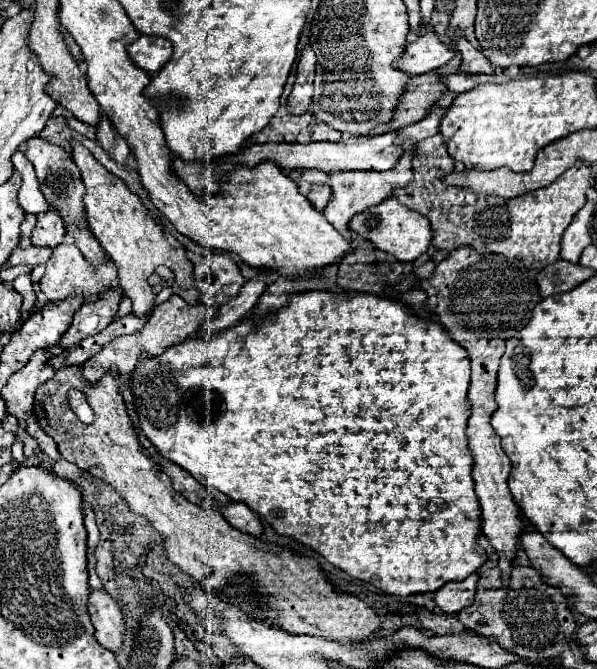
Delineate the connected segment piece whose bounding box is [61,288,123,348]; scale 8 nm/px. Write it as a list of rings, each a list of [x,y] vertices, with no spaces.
[[[109,288],[107,292],[103,292],[99,296],[97,302],[83,304],[75,312],[69,330],[63,334],[61,346],[69,348],[69,346],[81,342],[83,338],[89,338],[89,336],[101,332],[115,318],[121,298],[123,298],[121,288]]]

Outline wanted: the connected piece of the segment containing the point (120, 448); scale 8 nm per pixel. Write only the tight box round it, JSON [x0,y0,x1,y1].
[37,366,379,644]

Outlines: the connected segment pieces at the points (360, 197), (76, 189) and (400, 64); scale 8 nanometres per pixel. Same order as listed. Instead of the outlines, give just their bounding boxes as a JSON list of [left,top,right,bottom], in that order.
[[323,152,413,242],[25,136,87,224],[393,30,455,76]]

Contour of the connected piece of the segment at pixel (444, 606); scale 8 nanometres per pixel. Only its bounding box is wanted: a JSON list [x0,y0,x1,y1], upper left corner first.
[433,572,479,614]

